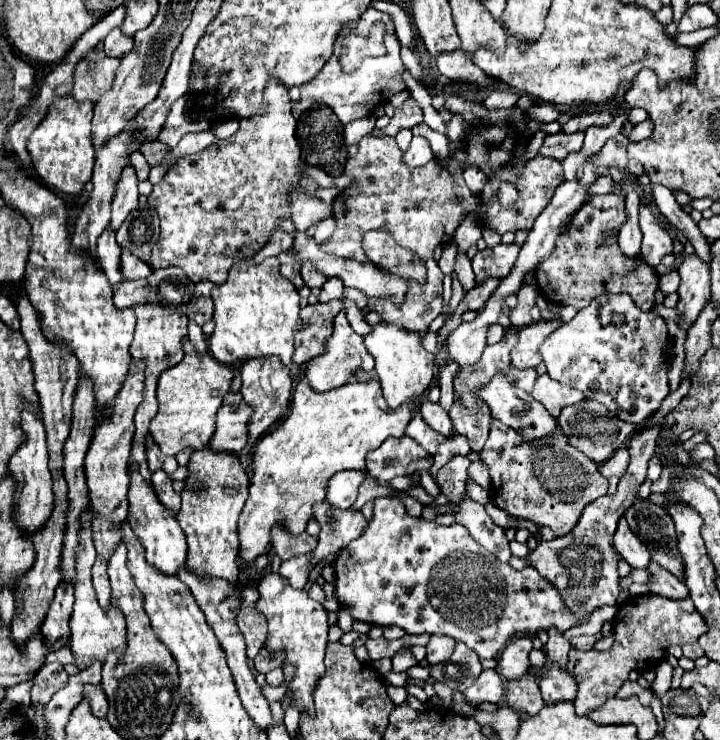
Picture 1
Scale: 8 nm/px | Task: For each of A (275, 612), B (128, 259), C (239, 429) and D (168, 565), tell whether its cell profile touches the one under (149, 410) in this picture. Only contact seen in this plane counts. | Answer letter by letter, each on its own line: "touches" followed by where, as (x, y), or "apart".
A: apart
B: touches (139, 278)
C: apart
D: touches (139, 474)

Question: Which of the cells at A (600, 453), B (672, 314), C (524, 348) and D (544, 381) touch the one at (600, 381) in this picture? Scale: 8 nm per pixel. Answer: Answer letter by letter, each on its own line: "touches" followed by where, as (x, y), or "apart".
A: touches (611, 411)
B: touches (659, 315)
C: touches (543, 341)
D: touches (566, 384)

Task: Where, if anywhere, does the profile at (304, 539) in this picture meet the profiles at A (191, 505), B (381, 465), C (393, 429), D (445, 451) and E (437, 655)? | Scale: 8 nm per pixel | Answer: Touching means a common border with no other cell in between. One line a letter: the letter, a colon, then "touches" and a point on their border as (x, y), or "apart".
A: apart
B: apart
C: touches (286, 528)
D: apart
E: apart

